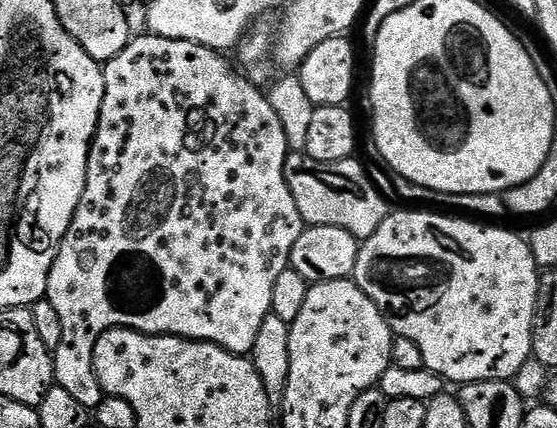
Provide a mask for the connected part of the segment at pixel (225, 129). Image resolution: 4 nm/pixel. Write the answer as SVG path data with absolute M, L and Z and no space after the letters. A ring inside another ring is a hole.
M135 36L124 47L124 51L120 51L120 55L105 62L102 71L104 103L100 107L98 131L90 145L84 195L80 199L80 207L76 207L76 215L64 235L48 275L45 300L56 307L60 324L64 327L64 339L60 347L52 350L54 379L87 411L97 409L104 396L94 370L94 348L96 339L110 329L134 329L137 333L188 337L191 341L210 341L230 353L253 354L256 335L264 319L271 316L272 291L276 279L290 268L292 247L296 247L296 239L300 239L304 228L296 199L292 199L292 191L288 191L288 183L284 179L284 163L291 147L284 135L284 123L280 123L280 115L276 115L269 96L261 93L258 90L261 88L237 68L234 70L217 49L180 39L145 36Z

